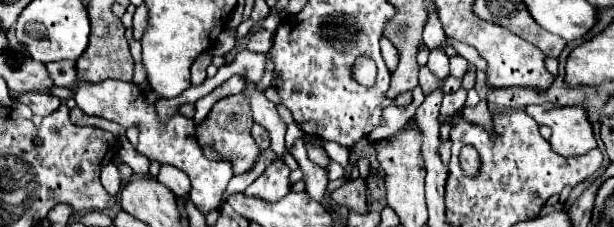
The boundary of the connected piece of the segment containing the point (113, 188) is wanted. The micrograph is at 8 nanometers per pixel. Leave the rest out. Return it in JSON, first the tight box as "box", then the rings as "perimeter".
{"box":[101,163,121,195],"perimeter":[[[109,163],[103,171],[101,171],[101,185],[107,189],[107,193],[117,195],[121,189],[121,179],[119,179],[119,171],[113,163]]]}

